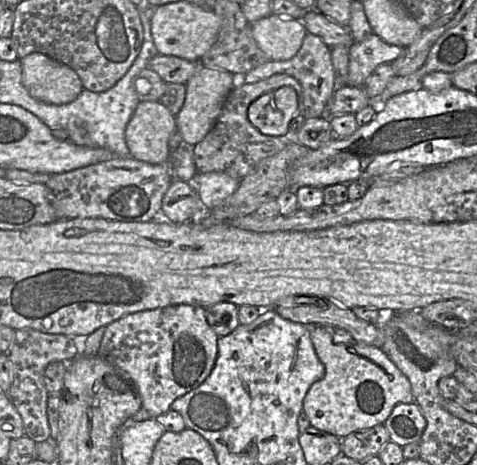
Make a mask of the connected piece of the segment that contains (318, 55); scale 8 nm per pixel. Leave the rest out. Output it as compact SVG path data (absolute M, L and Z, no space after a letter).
M307 33L301 48L294 57L286 61L268 61L246 73L243 76L243 82L253 84L276 74L292 76L300 83L303 90L306 120L323 115L327 103L337 88L336 75L331 59L331 48L320 37L310 33Z

